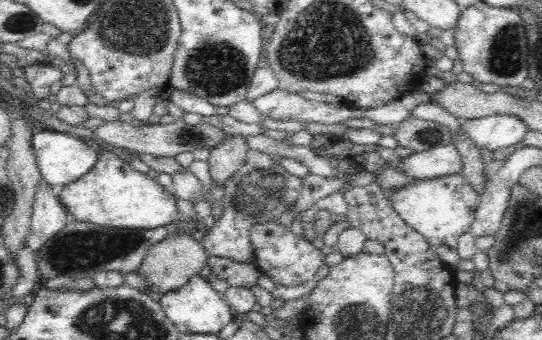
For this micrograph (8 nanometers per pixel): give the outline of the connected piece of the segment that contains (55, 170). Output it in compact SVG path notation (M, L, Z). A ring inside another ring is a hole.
M43 130L33 134L32 144L36 155L41 178L52 188L60 189L64 185L76 182L81 176L92 170L98 160L99 151L88 141L69 133Z

